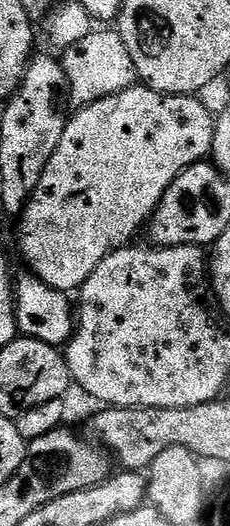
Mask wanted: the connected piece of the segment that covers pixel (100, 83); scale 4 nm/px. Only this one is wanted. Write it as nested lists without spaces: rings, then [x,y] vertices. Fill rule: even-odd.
[[[114,29],[93,30],[82,41],[63,52],[61,63],[67,80],[70,81],[71,104],[78,109],[102,97],[125,91],[135,86],[138,81],[134,61],[131,60],[130,53],[127,52],[119,32]]]

